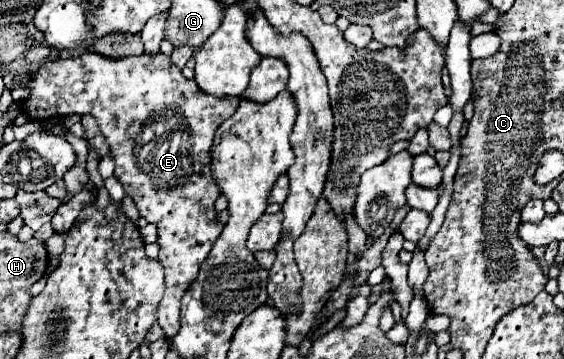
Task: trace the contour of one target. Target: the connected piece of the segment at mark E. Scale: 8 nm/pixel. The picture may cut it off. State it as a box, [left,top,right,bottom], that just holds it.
[22,51,240,337]

